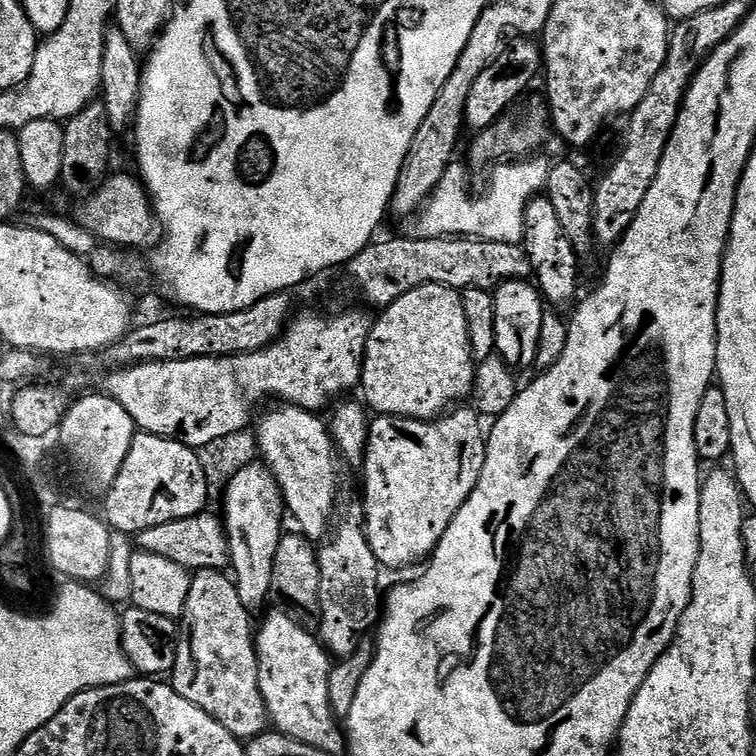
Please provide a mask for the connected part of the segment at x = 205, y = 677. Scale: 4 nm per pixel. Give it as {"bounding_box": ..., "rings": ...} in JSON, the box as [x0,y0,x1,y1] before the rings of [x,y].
{"bounding_box":[170,570,266,738],"rings":[[[220,570],[195,573],[190,582],[190,594],[186,594],[182,623],[178,628],[176,665],[170,673],[172,687],[182,694],[182,698],[186,698],[186,702],[194,702],[194,706],[206,710],[206,714],[226,726],[230,734],[241,738],[258,736],[266,728],[264,699],[258,686],[256,646],[253,631],[248,630],[248,616],[249,609],[242,606],[231,575]]]}

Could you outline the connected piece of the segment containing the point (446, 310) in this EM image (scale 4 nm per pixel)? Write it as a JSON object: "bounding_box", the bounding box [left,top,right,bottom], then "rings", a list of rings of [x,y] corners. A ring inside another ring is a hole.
{"bounding_box":[358,284,476,420],"rings":[[[427,284],[418,286],[418,290],[410,290],[410,294],[402,294],[402,298],[373,319],[364,347],[358,388],[364,391],[363,403],[373,413],[401,416],[407,420],[434,420],[445,415],[457,402],[467,401],[471,397],[475,377],[476,364],[472,359],[460,292],[446,286]]]}

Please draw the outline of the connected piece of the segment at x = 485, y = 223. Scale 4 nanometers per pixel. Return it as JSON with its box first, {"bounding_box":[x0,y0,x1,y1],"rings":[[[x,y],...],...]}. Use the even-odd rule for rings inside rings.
{"bounding_box":[411,154,553,244],"rings":[[[532,154],[527,158],[516,158],[511,162],[500,162],[491,169],[492,177],[488,180],[488,189],[481,196],[472,197],[468,193],[468,172],[459,162],[453,162],[442,174],[436,189],[424,203],[424,207],[416,213],[411,221],[411,235],[418,238],[442,238],[443,236],[462,236],[473,240],[489,240],[490,242],[506,242],[520,244],[524,239],[524,211],[535,196],[541,195],[548,186],[548,171],[553,161],[541,154]]]}

